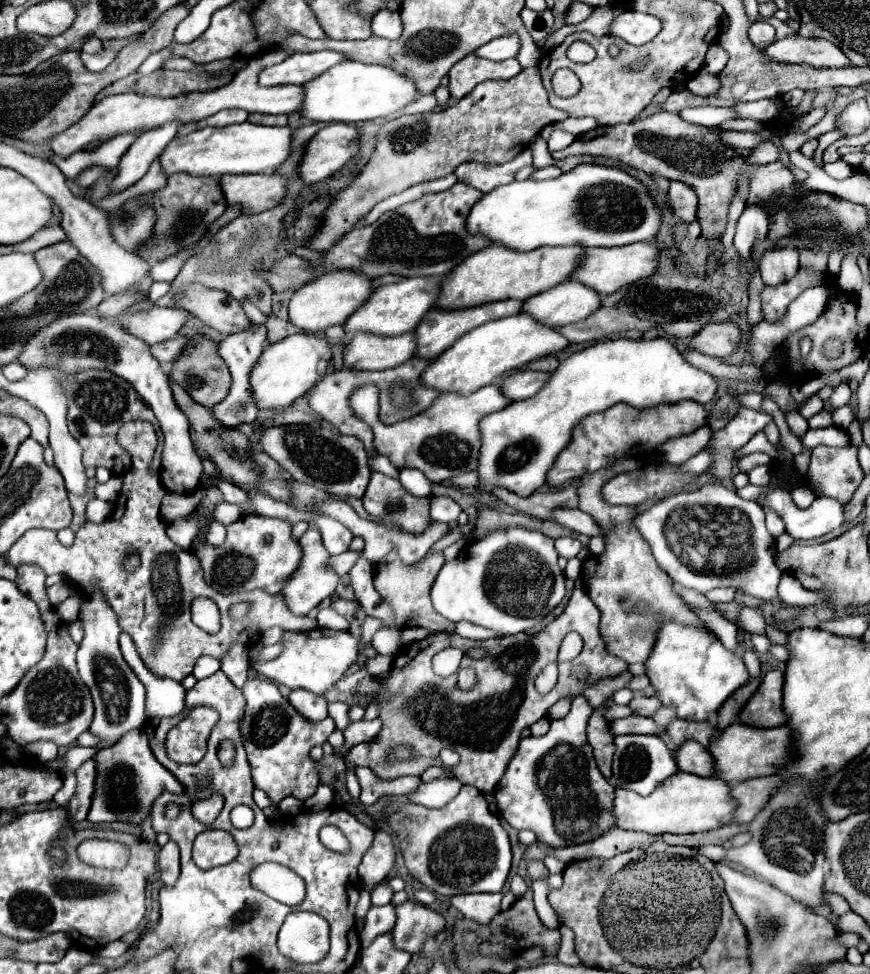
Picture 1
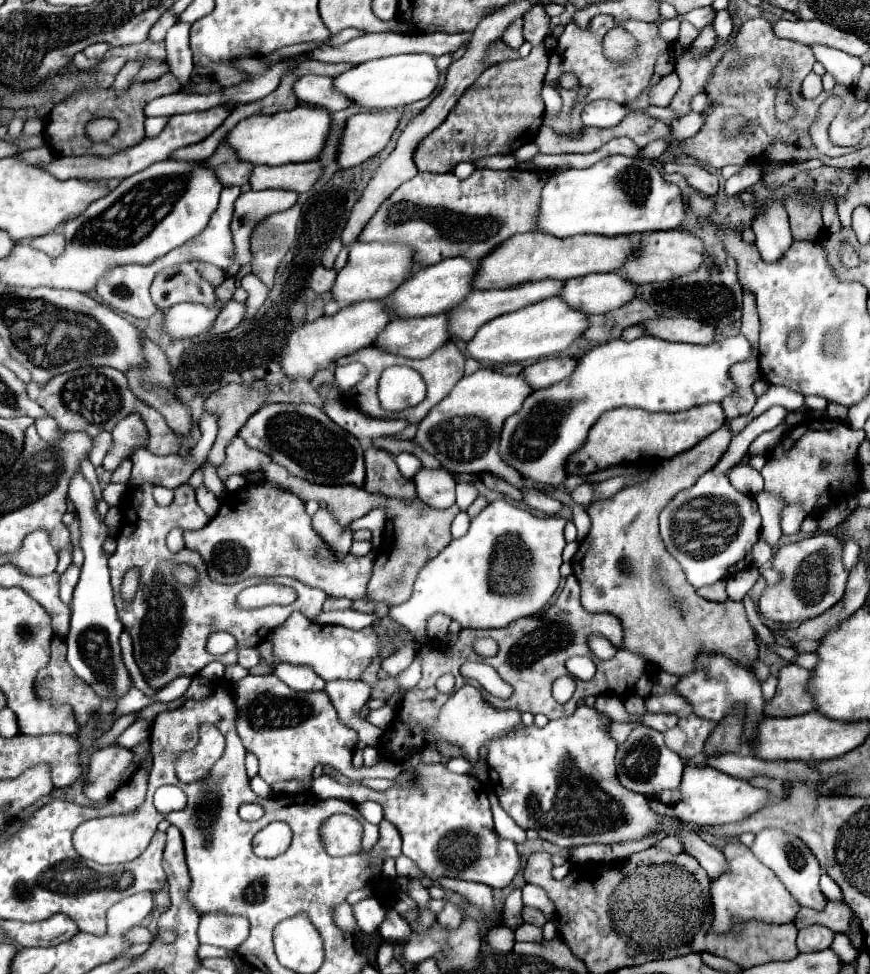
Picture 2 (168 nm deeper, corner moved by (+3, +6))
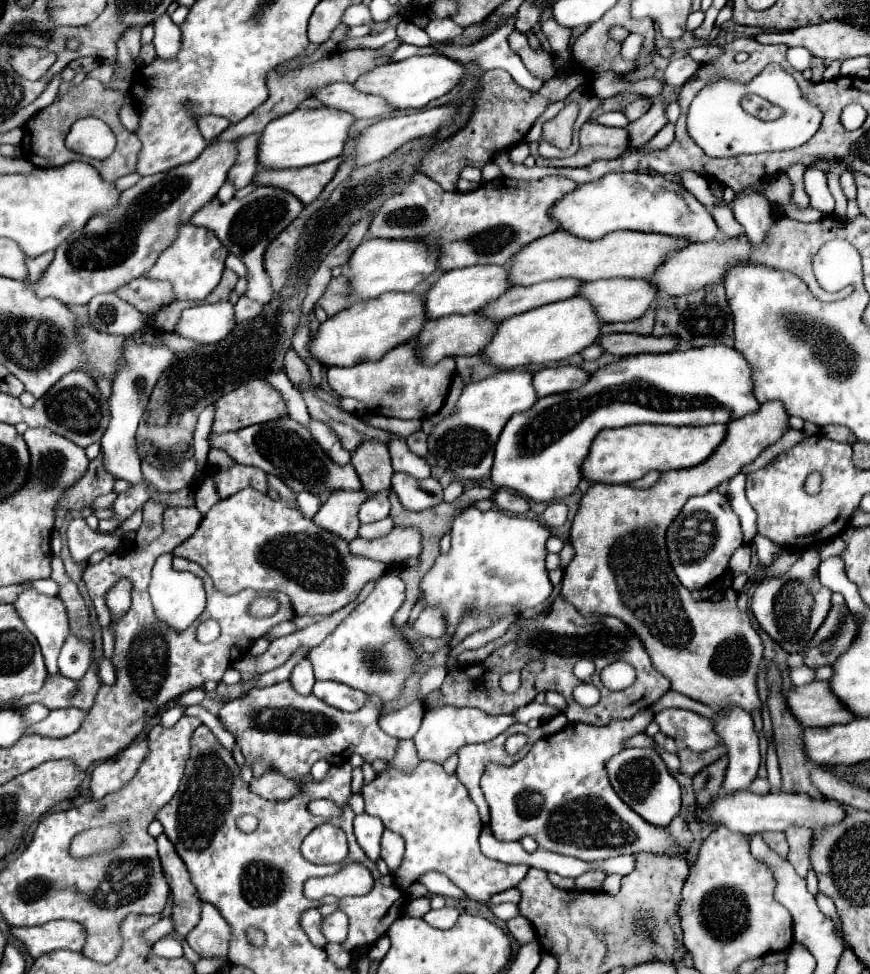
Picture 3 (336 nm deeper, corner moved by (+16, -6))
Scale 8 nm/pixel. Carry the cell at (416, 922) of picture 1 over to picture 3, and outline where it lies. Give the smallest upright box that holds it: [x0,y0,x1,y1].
[406,897,430,917]

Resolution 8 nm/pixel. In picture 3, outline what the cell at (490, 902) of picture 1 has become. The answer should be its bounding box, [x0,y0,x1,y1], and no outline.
[420,871,466,899]

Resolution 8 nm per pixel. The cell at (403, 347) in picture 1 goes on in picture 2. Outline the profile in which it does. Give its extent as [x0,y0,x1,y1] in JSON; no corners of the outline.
[375,313,451,359]

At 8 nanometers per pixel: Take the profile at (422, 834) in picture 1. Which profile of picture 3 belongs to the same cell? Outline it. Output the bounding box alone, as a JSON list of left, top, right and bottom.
[362,761,528,903]

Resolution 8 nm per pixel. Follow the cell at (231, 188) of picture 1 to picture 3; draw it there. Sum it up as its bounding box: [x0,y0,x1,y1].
[252,157,340,205]

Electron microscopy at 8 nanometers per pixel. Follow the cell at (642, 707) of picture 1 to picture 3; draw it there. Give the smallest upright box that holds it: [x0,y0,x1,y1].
[654,709,720,751]

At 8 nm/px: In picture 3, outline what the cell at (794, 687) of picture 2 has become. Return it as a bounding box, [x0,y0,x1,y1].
[784,681,852,727]

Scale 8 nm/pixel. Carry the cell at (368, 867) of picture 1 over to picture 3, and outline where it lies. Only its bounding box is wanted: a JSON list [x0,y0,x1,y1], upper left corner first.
[380,829,404,871]

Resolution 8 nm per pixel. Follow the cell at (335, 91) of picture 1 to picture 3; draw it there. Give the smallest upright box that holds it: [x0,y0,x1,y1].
[354,55,464,111]

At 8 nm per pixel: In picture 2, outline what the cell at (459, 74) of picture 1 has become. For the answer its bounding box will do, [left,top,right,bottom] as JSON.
[489,43,519,65]

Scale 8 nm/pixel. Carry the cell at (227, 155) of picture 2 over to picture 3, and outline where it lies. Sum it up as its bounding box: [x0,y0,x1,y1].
[228,135,258,189]

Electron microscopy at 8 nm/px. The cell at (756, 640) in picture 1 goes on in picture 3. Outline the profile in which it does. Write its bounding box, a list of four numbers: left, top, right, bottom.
[788,665,814,685]

